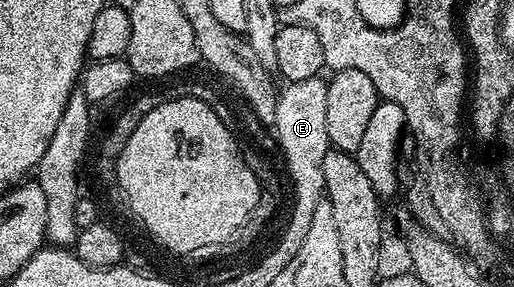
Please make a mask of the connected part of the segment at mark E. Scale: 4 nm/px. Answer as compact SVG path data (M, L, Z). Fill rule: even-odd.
M315 76L302 82L285 83L276 97L278 110L274 114L274 139L278 152L284 155L292 188L296 191L296 205L288 220L288 232L292 236L292 242L290 240L288 246L291 251L301 249L302 242L306 242L306 234L310 234L310 226L314 222L314 210L318 210L326 196L322 161L330 151L326 130L327 89L328 80Z

